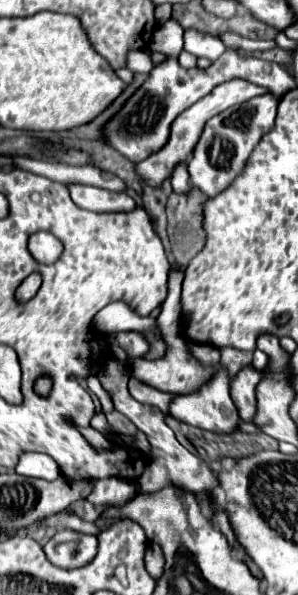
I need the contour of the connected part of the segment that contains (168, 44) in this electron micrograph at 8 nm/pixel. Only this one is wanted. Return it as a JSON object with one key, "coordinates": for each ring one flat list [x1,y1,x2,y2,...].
{"coordinates":[[166,20,158,26,149,43,152,51,166,52,168,60,158,64,142,88,126,102,122,112,114,116,106,126,106,138,112,148,122,152,132,162,142,162,150,154,158,152,170,136,170,126,180,112,190,108,194,102,210,94,218,84,238,78,238,66,248,66,248,60,260,60,254,56,242,56,234,50,226,50,210,68,186,70,178,64,178,54,182,52,182,32,184,28,176,20]]}

